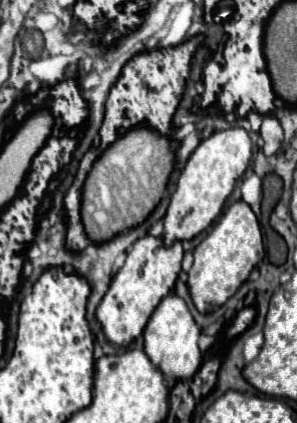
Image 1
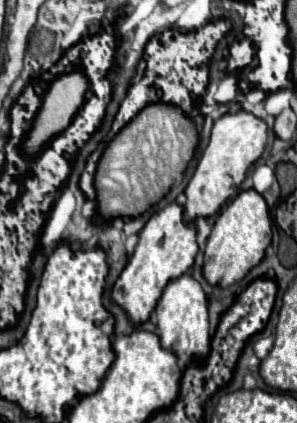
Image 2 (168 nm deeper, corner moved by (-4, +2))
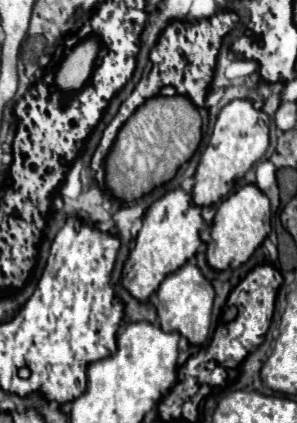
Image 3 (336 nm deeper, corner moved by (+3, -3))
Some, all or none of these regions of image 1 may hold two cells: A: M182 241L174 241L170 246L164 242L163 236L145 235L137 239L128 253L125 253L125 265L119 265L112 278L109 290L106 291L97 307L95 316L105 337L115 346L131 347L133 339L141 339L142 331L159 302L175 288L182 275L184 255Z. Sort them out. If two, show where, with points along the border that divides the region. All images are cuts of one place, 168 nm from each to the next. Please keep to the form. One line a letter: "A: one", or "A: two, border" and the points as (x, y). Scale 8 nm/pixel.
A: one

